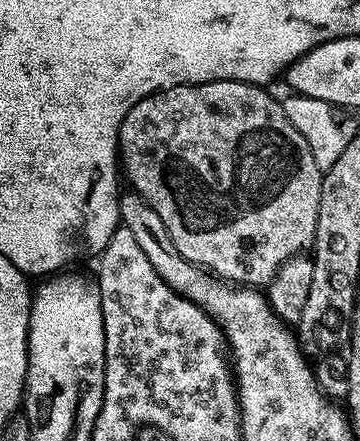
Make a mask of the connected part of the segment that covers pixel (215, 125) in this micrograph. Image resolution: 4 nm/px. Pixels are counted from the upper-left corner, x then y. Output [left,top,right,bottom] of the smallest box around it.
[119,79,324,288]

